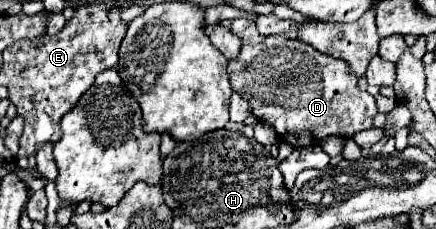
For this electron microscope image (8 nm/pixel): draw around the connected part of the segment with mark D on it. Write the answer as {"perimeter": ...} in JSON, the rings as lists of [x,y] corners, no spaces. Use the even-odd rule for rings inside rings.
{"perimeter":[[[248,18],[234,20],[232,32],[242,40],[242,46],[236,60],[228,62],[230,86],[234,92],[250,102],[252,114],[260,122],[270,124],[284,142],[292,144],[294,148],[304,148],[320,144],[326,136],[352,138],[356,132],[368,130],[372,126],[372,120],[378,112],[374,96],[370,96],[368,92],[362,94],[362,90],[358,88],[358,80],[348,72],[348,64],[344,60],[322,54],[300,40],[290,40],[284,36],[262,36],[258,34],[256,24]]]}

